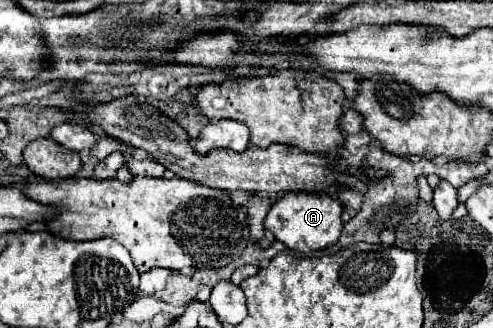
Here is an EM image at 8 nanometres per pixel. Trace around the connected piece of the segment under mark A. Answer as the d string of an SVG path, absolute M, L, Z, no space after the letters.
M289 191L271 205L271 211L265 219L265 227L269 231L273 231L275 239L285 243L289 249L309 255L313 251L319 251L319 249L339 241L339 237L343 233L341 213L343 213L341 201L329 197L327 193L325 195L309 195L307 191L299 191L299 193Z

